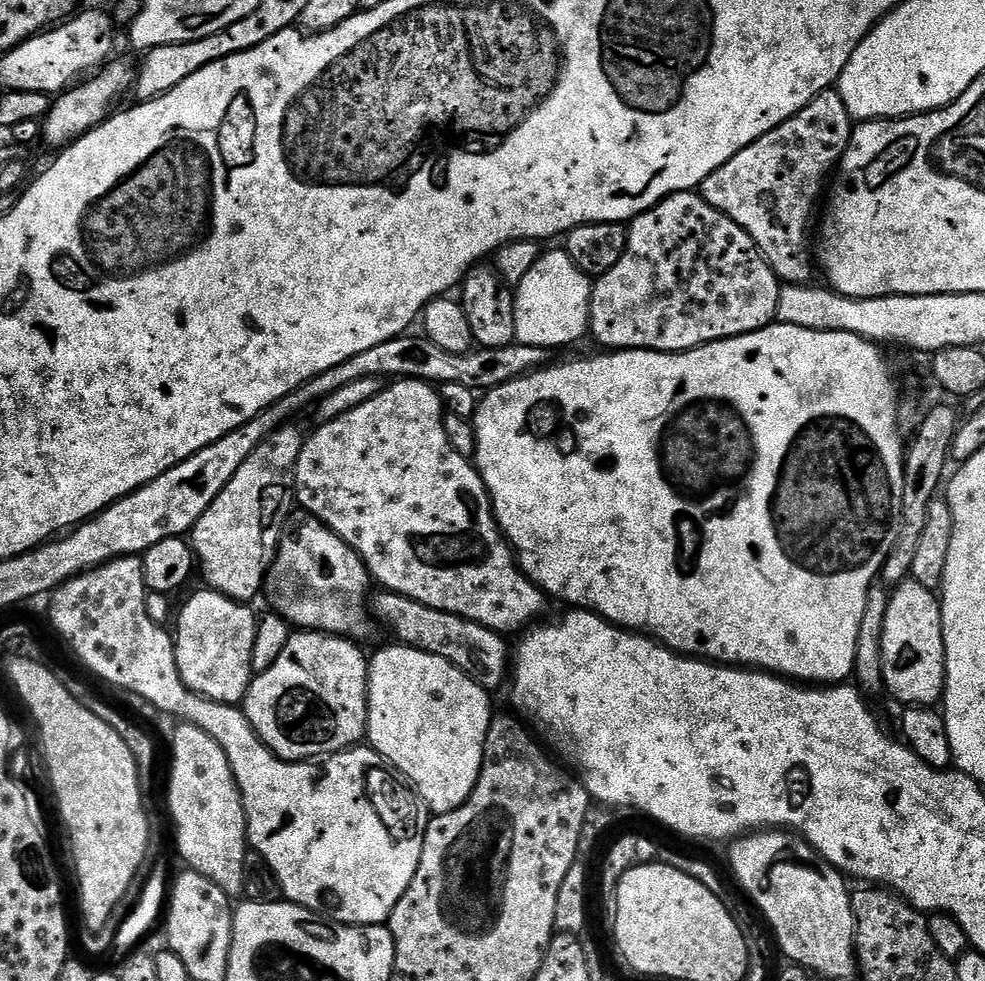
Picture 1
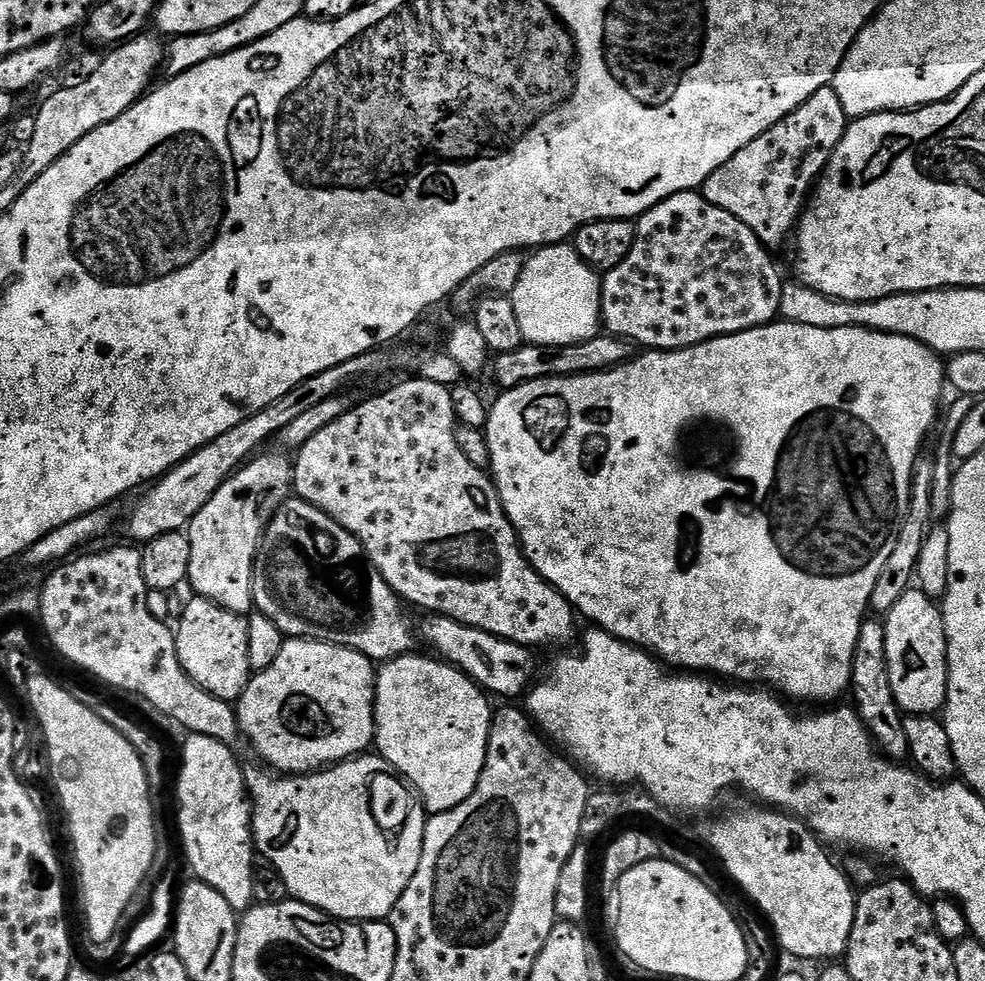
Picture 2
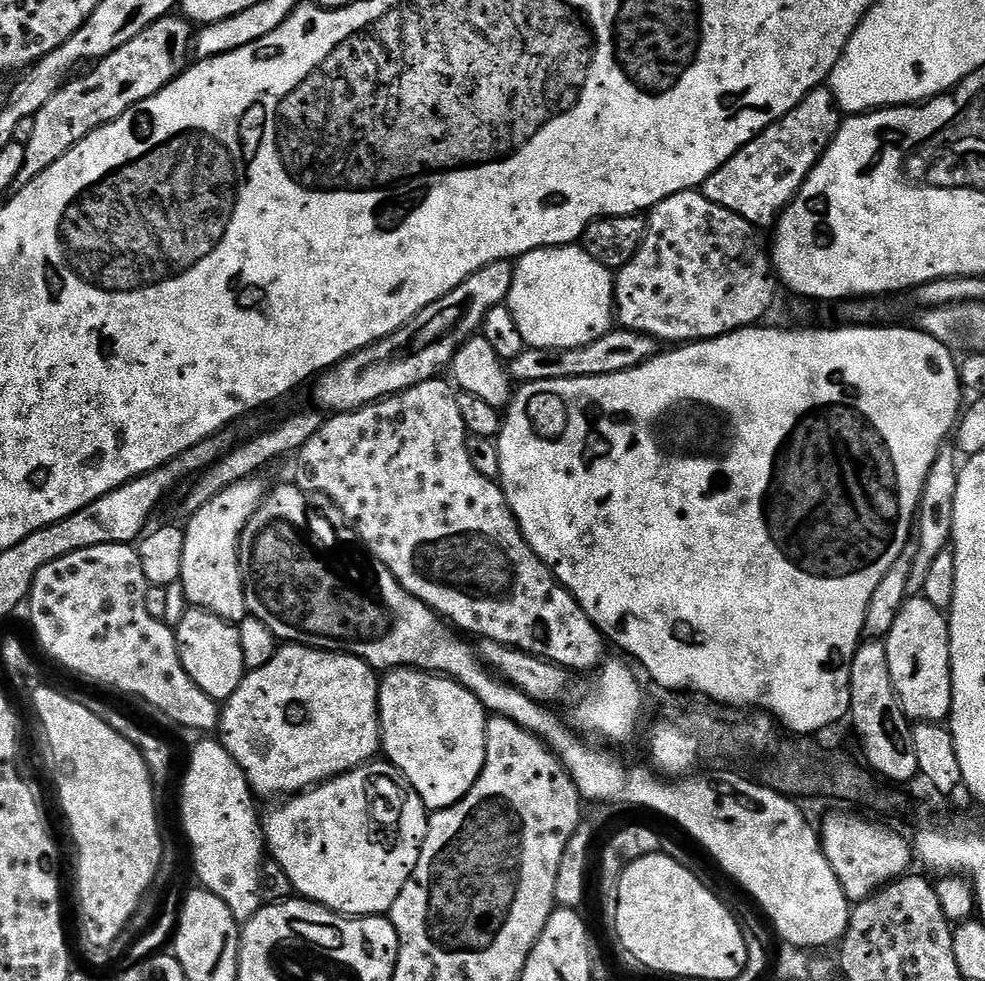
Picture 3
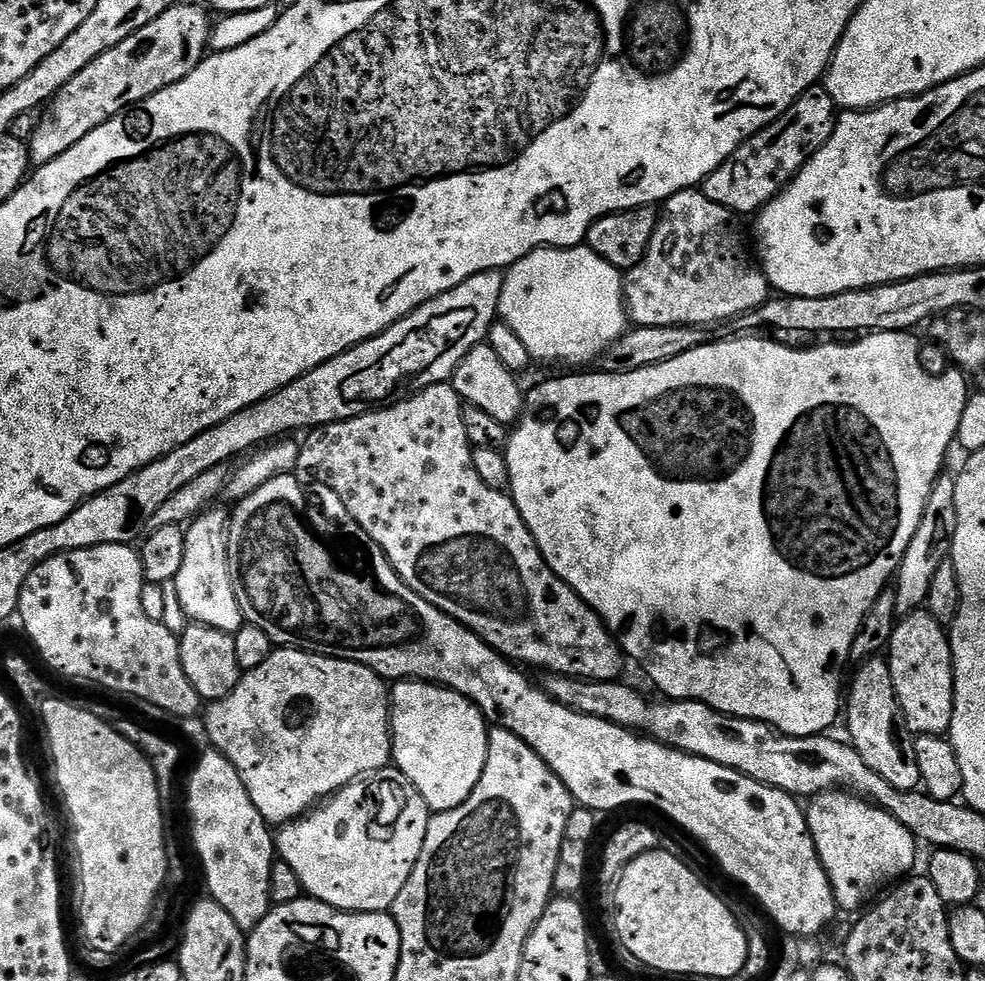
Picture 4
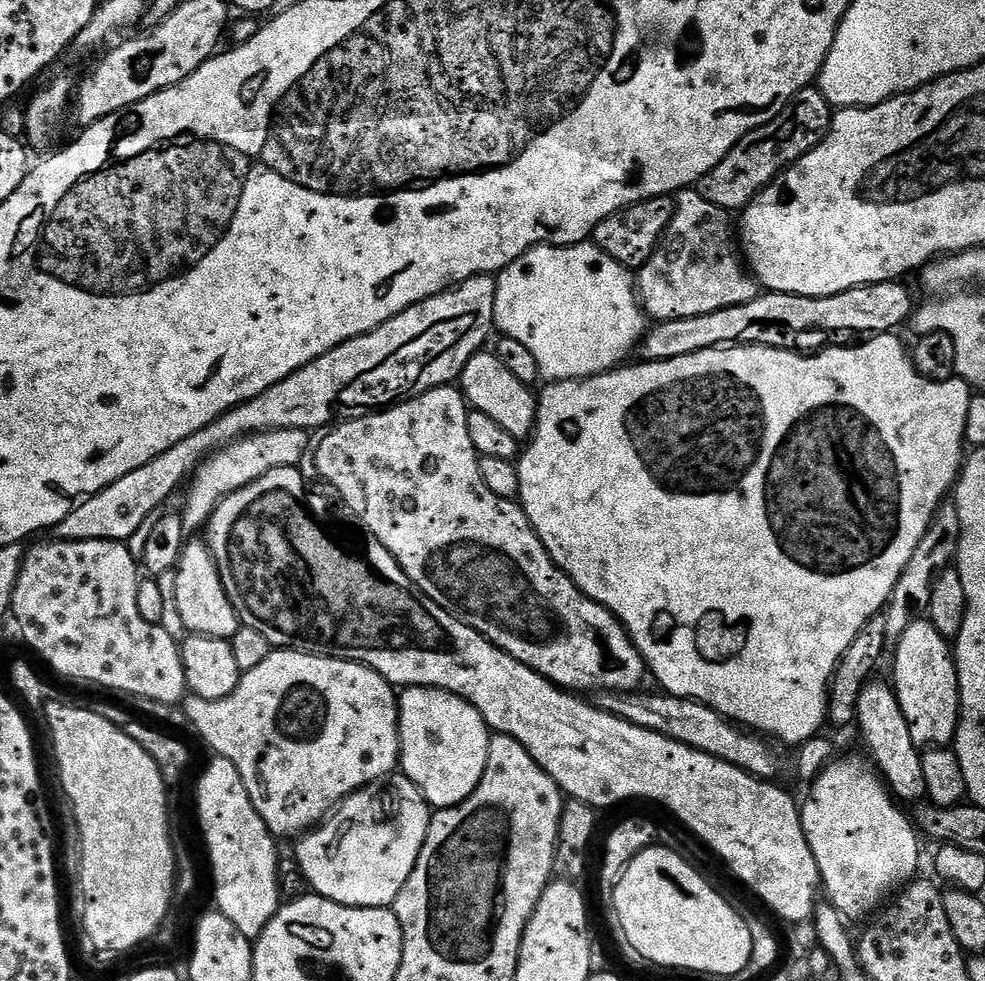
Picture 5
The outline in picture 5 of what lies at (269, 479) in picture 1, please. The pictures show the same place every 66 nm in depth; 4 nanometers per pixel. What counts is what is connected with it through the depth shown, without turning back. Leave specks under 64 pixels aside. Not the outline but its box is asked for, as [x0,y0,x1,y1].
[175,538,242,640]

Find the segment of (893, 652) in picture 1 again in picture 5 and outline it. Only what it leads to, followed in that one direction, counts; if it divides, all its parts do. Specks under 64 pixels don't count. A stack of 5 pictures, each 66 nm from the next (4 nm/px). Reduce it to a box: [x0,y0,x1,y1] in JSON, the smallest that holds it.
[891,618,960,749]

